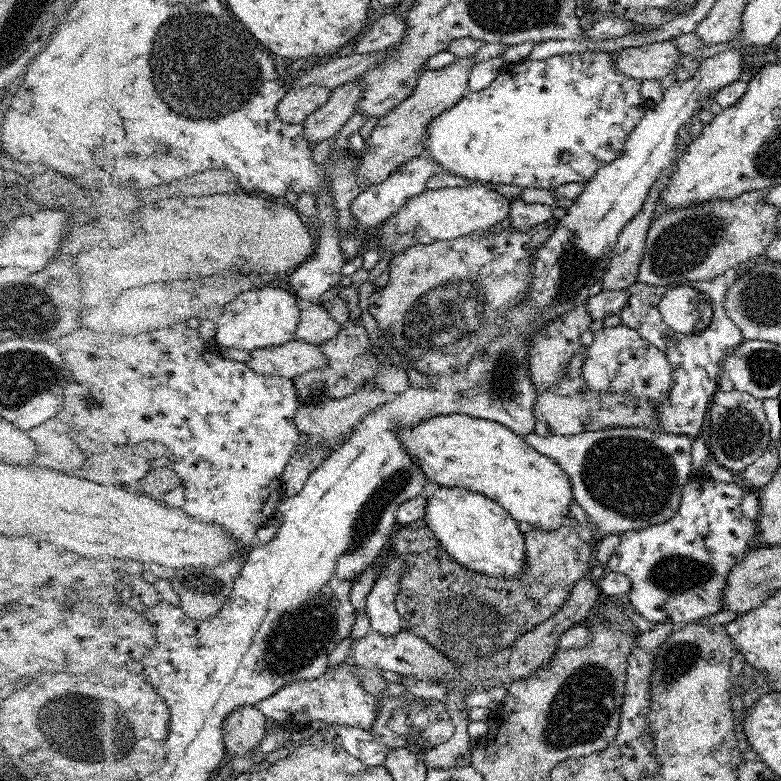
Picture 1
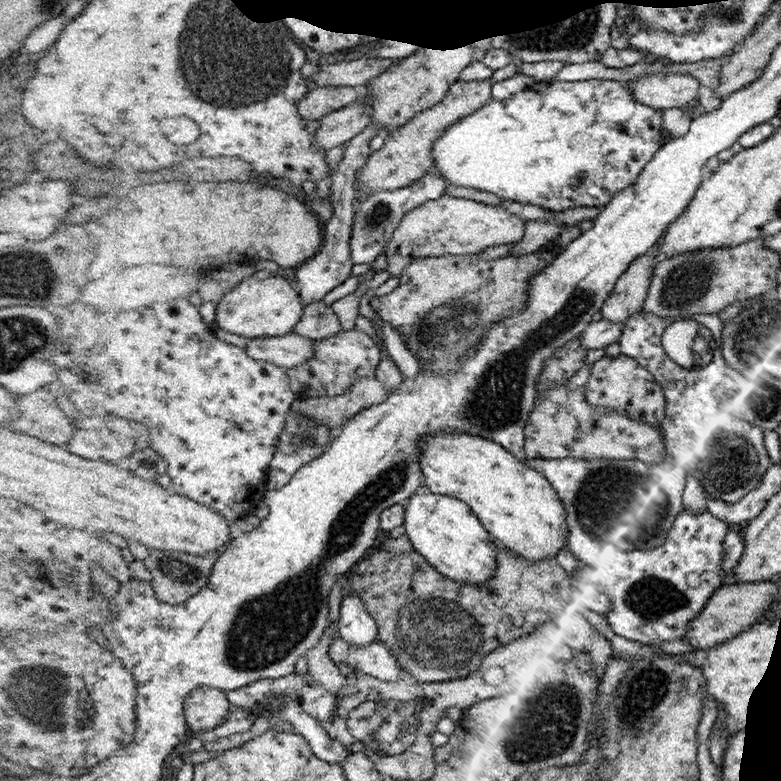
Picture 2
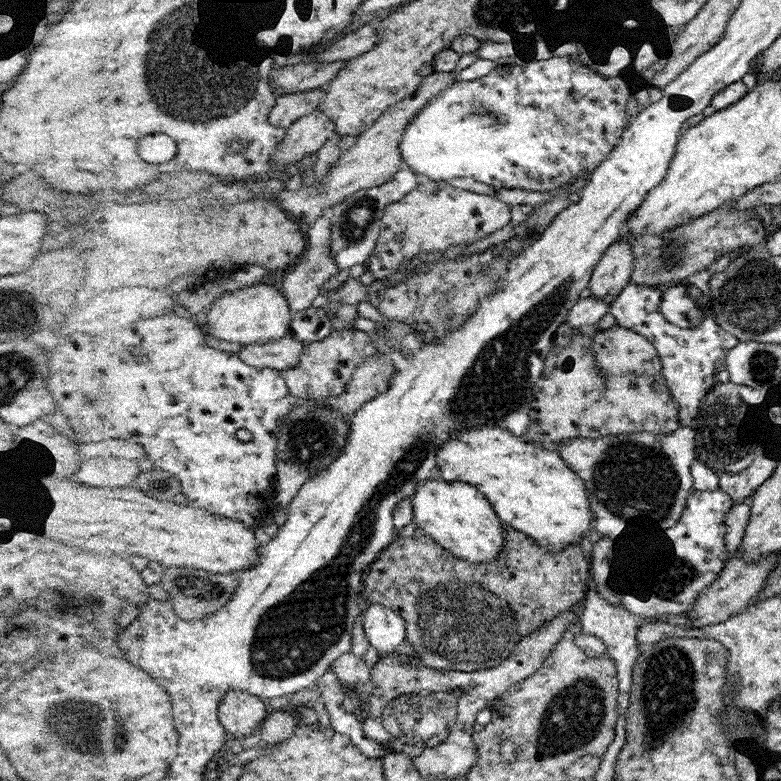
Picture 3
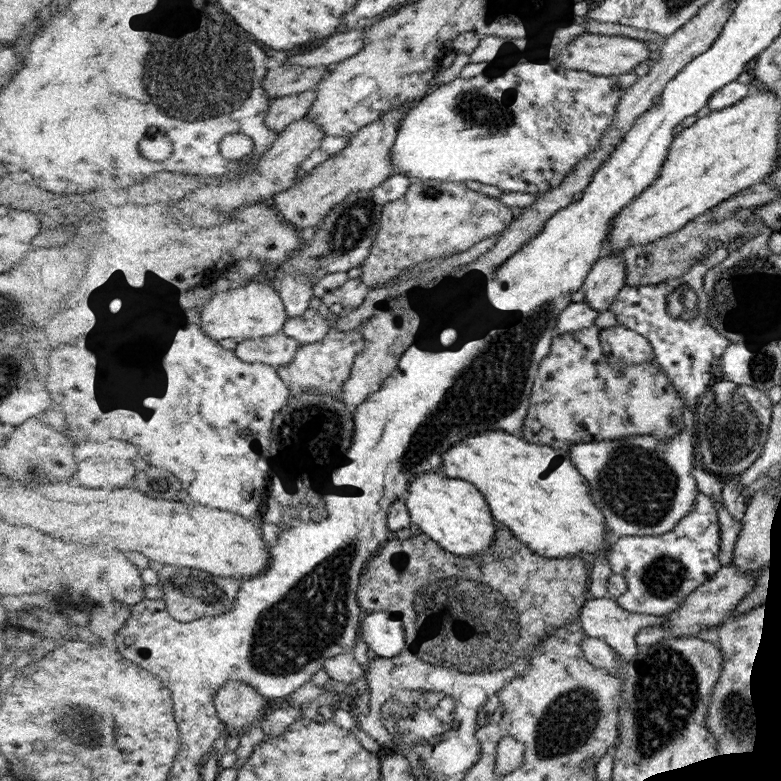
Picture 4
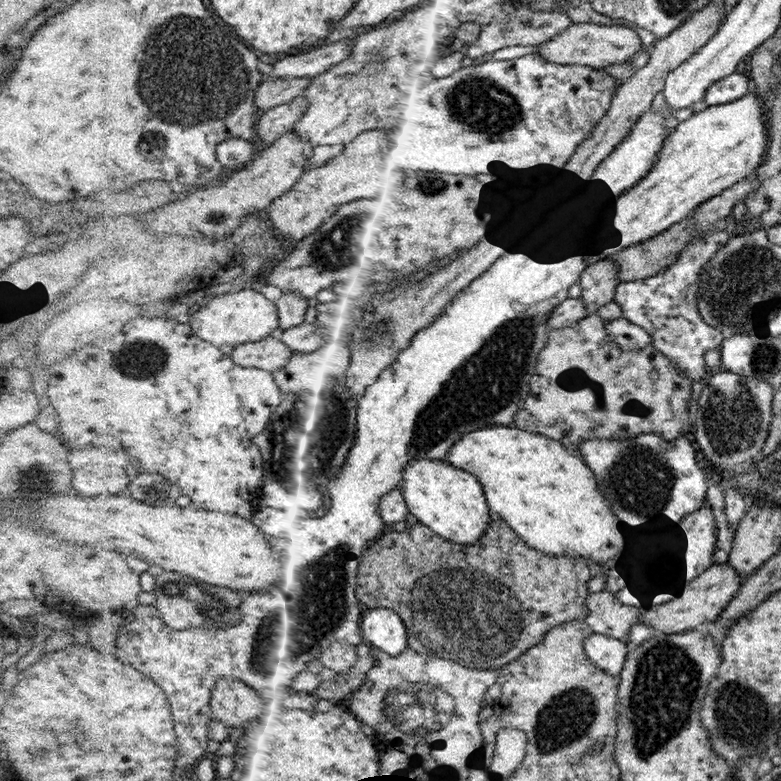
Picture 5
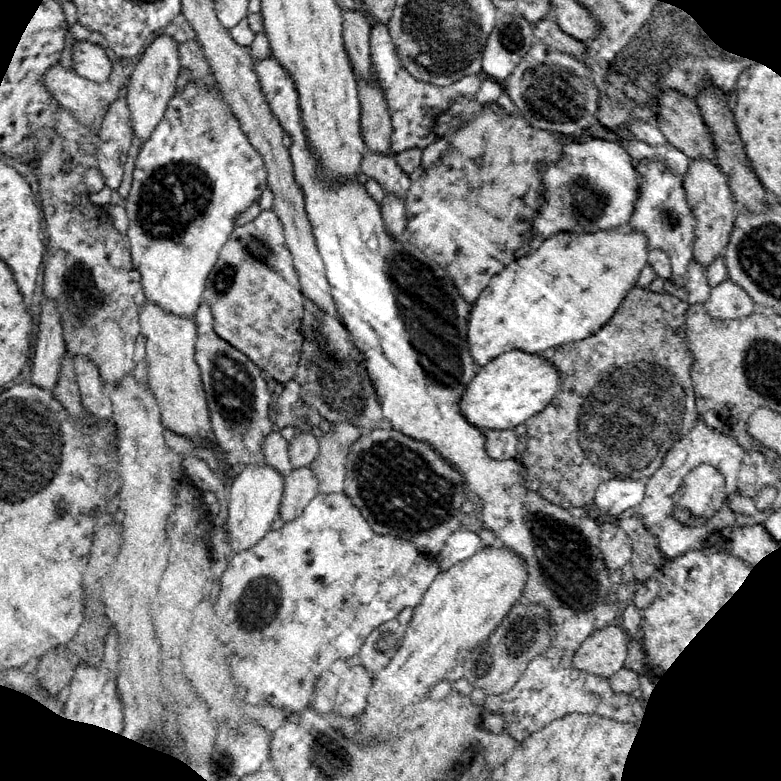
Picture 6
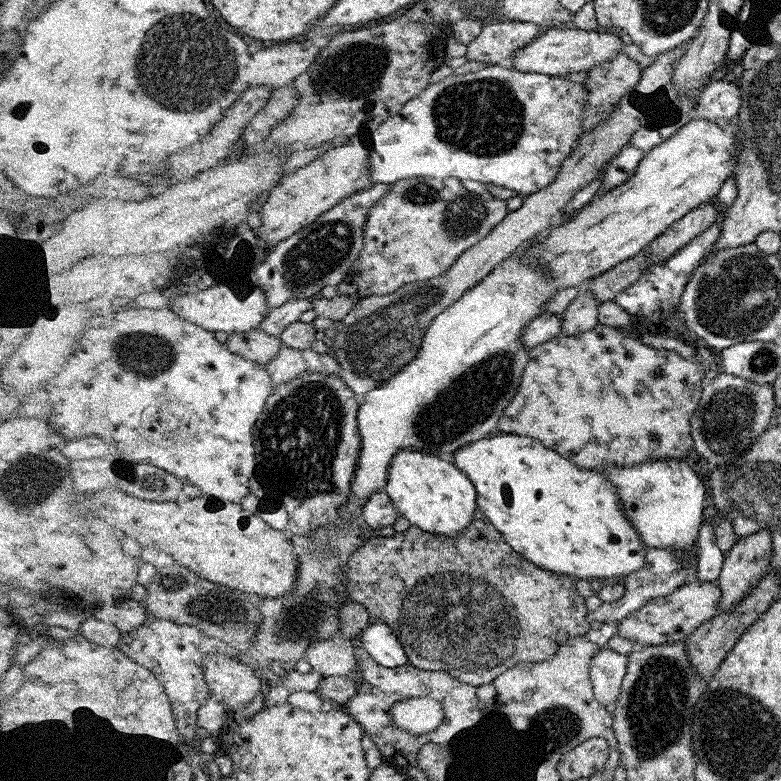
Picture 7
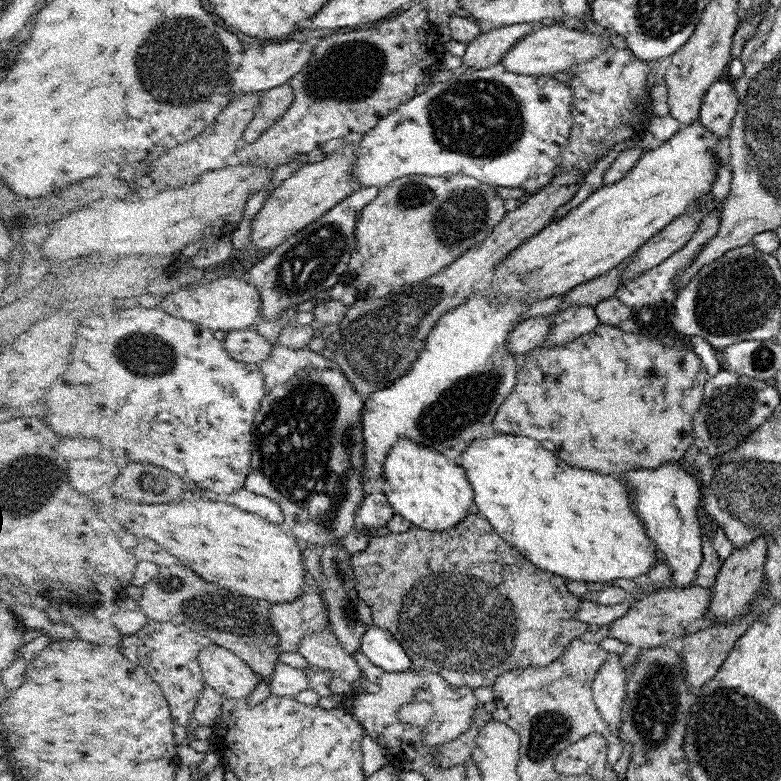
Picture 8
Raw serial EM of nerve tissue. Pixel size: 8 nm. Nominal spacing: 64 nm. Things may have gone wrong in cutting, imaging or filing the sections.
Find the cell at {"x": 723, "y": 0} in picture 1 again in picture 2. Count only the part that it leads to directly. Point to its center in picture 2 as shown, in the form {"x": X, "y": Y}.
{"x": 746, "y": 67}

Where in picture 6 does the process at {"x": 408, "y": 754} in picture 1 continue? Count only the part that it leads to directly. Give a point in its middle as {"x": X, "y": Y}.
{"x": 753, "y": 544}

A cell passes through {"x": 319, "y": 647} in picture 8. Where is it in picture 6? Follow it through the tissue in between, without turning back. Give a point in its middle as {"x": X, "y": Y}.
{"x": 618, "y": 548}

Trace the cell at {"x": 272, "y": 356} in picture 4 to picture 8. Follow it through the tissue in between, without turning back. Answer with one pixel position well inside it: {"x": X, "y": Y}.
{"x": 249, "y": 346}

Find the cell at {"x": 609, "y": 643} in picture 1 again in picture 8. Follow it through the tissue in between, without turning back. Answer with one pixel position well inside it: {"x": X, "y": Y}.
{"x": 550, "y": 708}

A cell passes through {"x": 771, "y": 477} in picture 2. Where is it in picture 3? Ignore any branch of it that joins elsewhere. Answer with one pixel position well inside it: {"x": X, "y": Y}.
{"x": 739, "y": 486}

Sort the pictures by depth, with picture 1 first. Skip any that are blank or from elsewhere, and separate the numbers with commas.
1, 2, 3, 4, 5, 6, 7, 8

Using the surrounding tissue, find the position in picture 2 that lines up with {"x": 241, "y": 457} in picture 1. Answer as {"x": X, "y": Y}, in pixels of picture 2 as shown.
{"x": 232, "y": 446}

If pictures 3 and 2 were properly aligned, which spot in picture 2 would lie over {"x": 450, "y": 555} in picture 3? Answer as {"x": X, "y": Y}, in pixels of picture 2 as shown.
{"x": 430, "y": 565}

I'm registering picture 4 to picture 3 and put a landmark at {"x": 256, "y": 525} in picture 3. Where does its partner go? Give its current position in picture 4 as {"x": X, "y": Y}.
{"x": 256, "y": 525}

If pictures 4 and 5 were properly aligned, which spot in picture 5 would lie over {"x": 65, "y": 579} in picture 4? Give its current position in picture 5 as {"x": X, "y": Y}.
{"x": 63, "y": 586}

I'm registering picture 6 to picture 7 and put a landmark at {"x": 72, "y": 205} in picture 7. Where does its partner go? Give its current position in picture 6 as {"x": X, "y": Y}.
{"x": 95, "y": 611}

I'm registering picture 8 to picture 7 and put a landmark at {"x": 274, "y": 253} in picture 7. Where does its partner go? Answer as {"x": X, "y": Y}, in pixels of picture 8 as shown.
{"x": 274, "y": 253}

